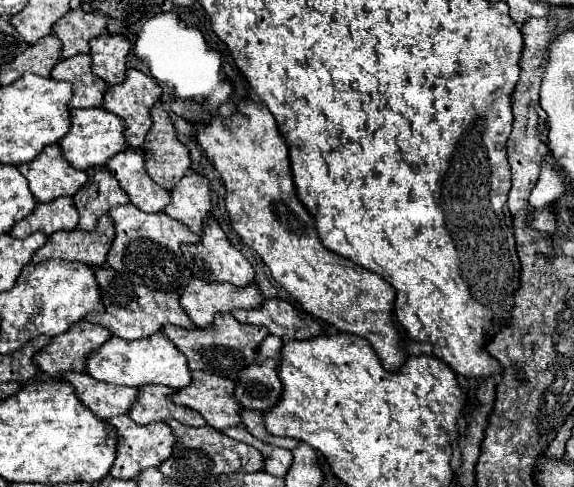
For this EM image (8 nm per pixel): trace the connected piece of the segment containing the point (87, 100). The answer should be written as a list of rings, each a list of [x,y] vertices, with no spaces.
[[[78,54],[66,60],[60,60],[52,68],[54,80],[66,80],[74,86],[74,96],[68,102],[68,108],[92,108],[102,104],[106,92],[106,82],[92,72],[92,62],[88,54]]]

